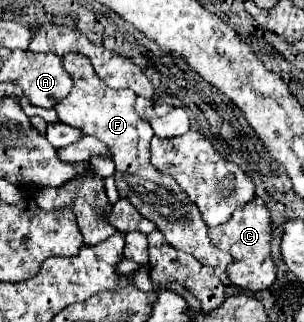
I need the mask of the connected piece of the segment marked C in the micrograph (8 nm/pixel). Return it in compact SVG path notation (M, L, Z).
M262 199L250 201L244 209L238 209L226 223L214 227L208 231L210 239L222 249L232 253L236 259L232 267L228 267L228 277L230 283L248 291L264 291L276 281L278 267L272 261L270 255L270 243L272 243L272 221L270 221L270 211L264 205Z

